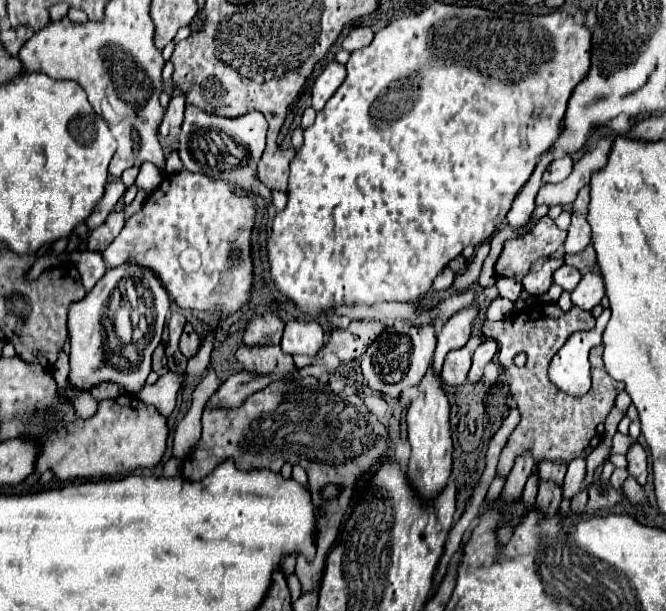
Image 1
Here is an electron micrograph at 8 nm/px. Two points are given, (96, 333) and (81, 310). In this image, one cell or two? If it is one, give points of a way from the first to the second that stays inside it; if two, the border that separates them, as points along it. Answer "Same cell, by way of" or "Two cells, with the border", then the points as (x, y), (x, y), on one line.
Same cell, by way of (88, 323)

